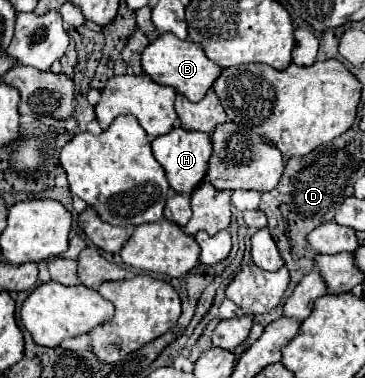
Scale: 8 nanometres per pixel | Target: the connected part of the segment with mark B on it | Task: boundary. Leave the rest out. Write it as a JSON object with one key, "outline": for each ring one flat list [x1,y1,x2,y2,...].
{"outline":[[159,34,157,40,153,40,143,56,141,56,143,70,157,82,157,84,169,84,181,94,185,94,189,100,197,102,201,100,207,90,213,86,213,82,219,78,221,68,207,58,205,50,191,40,179,40,175,34]]}

